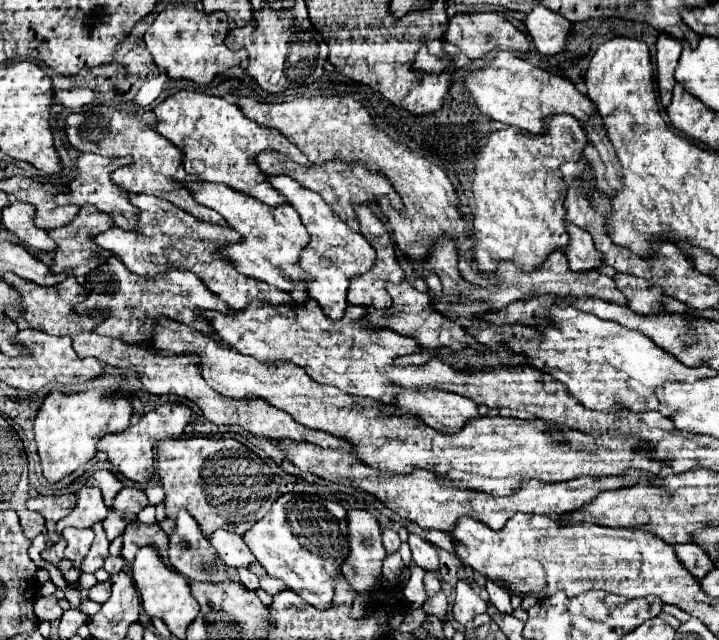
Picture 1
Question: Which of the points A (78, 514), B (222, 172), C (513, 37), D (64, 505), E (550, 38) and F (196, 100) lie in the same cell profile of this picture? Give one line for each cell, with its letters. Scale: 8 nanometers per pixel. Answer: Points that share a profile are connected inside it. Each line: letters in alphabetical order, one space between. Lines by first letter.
A
B F
C
D
E

